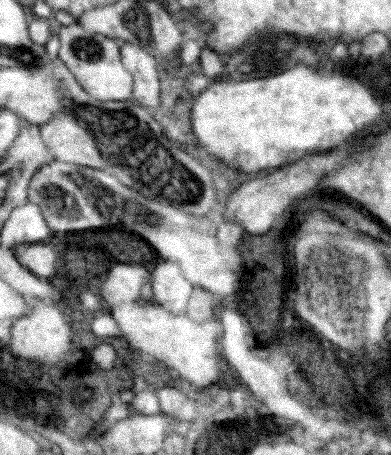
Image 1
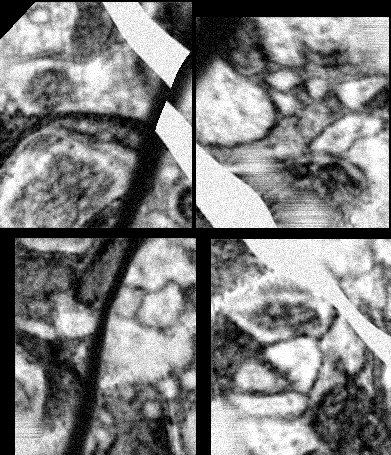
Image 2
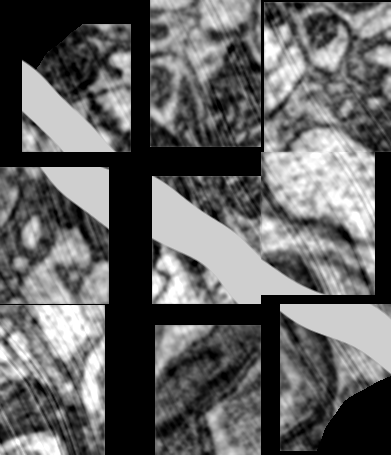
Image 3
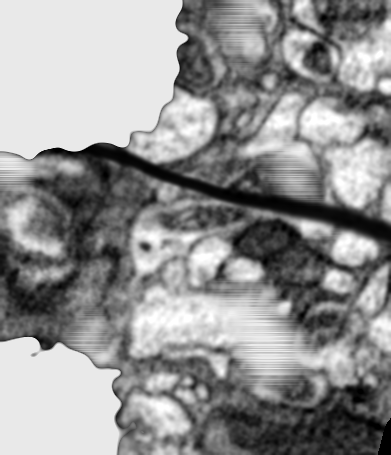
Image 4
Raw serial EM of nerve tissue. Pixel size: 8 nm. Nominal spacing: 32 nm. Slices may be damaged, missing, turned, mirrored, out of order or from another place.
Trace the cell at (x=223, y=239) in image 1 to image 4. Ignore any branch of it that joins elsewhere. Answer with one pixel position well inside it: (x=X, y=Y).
(x=168, y=189)

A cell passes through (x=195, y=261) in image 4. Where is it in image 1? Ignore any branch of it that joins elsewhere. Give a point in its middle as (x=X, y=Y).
(x=170, y=289)

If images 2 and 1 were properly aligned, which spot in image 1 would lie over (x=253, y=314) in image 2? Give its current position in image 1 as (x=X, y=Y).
(x=77, y=212)

